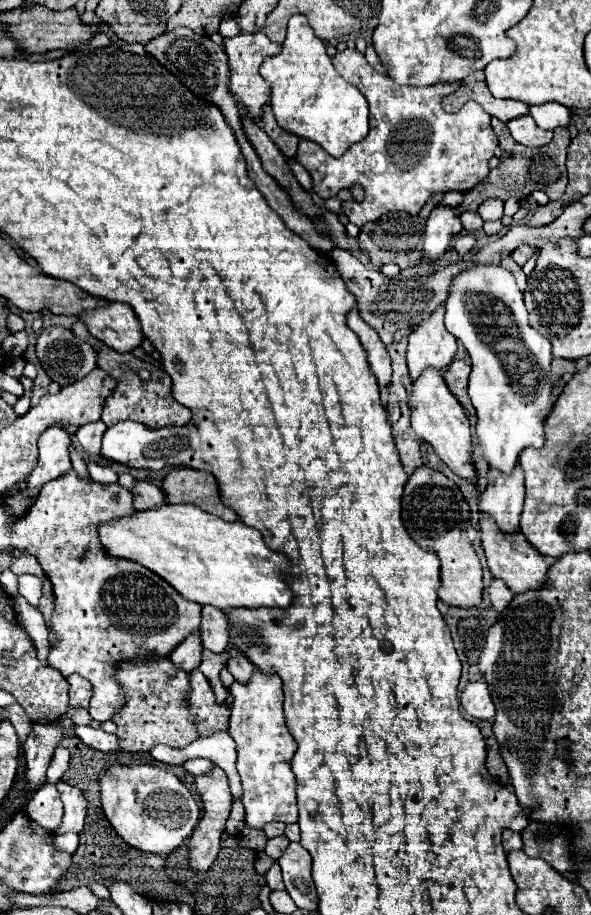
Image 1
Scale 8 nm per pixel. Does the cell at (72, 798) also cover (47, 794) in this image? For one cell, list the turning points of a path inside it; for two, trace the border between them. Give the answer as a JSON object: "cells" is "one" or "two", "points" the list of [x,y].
{"cells":"two","points":[[54,833],[54,829],[57,829],[60,826],[64,814],[64,804],[61,800],[56,785]]}

